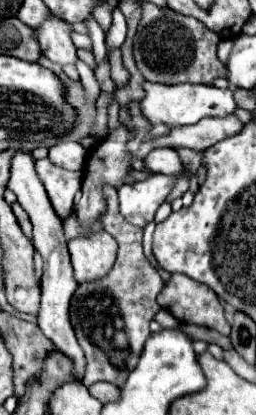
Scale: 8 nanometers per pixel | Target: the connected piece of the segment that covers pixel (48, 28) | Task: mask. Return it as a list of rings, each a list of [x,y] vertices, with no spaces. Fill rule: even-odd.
[[[48,16],[38,28],[38,40],[42,46],[42,54],[56,64],[74,64],[76,62],[76,46],[70,38],[72,28],[66,20],[58,16]]]

